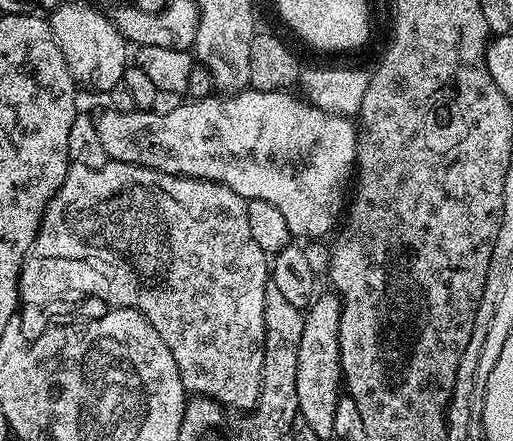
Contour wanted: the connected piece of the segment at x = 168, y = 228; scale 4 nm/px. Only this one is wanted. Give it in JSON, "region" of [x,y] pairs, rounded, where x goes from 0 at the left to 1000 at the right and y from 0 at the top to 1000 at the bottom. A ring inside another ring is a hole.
{"region":[[[214,367],[203,372],[193,385],[177,385],[170,376],[142,376],[136,379],[135,392],[127,397],[123,422],[115,422],[115,431],[96,454],[96,465],[88,469],[88,483],[80,488],[80,510],[72,524],[68,549],[60,549],[60,558],[53,567],[53,576],[41,596],[41,619],[33,633],[33,669],[39,687],[49,692],[53,687],[92,687],[97,689],[103,680],[119,678],[123,667],[152,667],[160,662],[166,671],[191,671],[193,678],[205,687],[205,694],[218,694],[226,698],[259,698],[271,712],[279,712],[287,721],[287,730],[294,730],[294,739],[302,739],[302,748],[310,757],[310,766],[318,766],[318,776],[326,776],[326,794],[333,794],[333,803],[341,812],[341,830],[349,830],[349,857],[357,866],[363,891],[376,898],[398,898],[413,902],[433,921],[444,921],[454,930],[470,930],[476,916],[483,921],[499,918],[501,891],[509,884],[509,850],[513,848],[513,803],[517,800],[517,723],[513,721],[513,703],[517,701],[517,651],[528,639],[528,599],[520,587],[520,578],[505,562],[503,551],[489,540],[487,506],[481,503],[483,467],[481,456],[466,440],[458,440],[458,431],[450,431],[442,422],[435,422],[427,413],[411,413],[409,408],[382,408],[370,399],[335,399],[324,390],[304,390],[292,381],[279,376],[263,376],[261,372],[230,372]]]}

